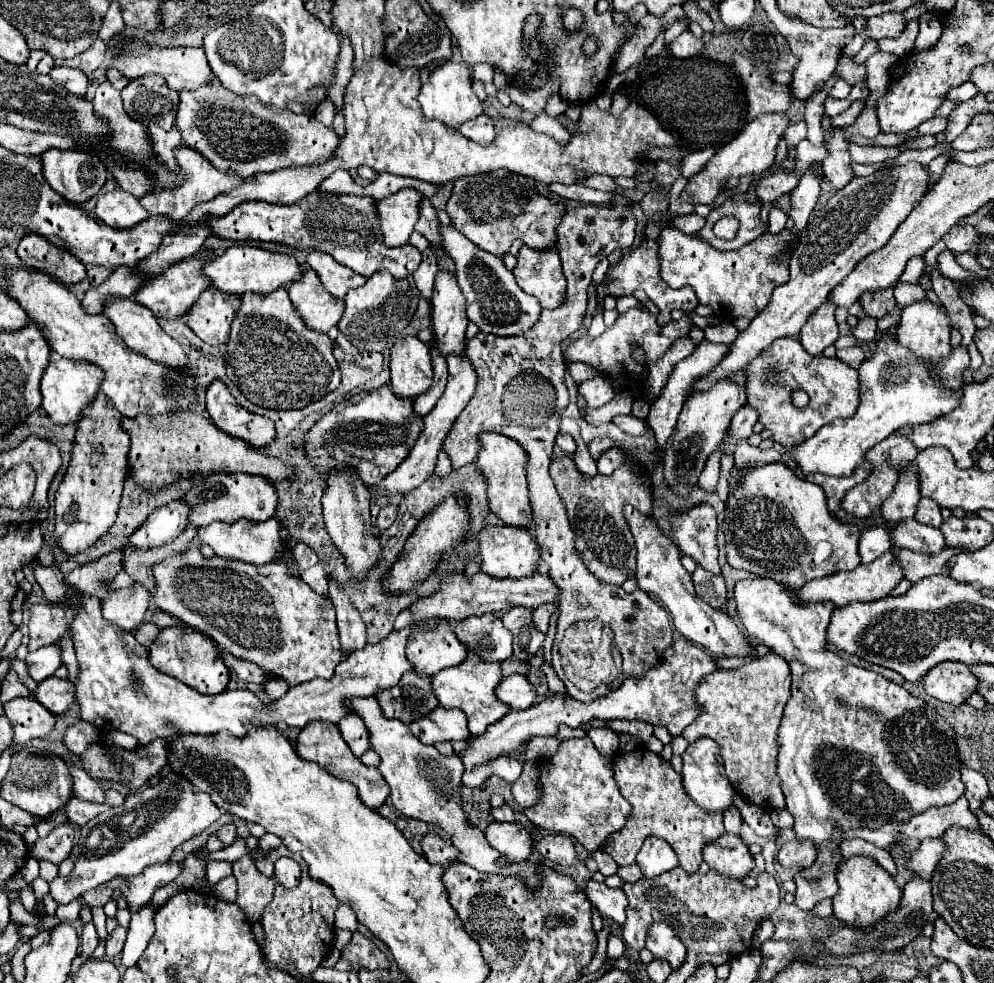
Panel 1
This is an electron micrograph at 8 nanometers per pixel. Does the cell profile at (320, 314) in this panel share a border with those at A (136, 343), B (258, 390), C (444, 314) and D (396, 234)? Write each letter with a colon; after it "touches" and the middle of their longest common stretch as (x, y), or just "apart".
A: apart
B: touches (300, 314)
C: apart
D: apart

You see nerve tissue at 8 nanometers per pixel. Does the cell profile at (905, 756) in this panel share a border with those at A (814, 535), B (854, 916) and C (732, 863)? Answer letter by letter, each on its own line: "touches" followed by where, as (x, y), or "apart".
A: touches (776, 580)
B: touches (836, 879)
C: apart

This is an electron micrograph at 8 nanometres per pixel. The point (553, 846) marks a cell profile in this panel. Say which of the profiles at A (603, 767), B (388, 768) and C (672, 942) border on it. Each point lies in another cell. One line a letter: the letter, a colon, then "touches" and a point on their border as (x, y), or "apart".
A: touches (564, 834)
B: touches (540, 854)
C: apart

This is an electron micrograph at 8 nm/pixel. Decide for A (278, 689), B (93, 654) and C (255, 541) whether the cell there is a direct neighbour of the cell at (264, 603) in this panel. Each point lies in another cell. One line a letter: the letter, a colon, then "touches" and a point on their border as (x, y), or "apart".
A: touches (283, 680)
B: touches (300, 683)
C: touches (260, 564)

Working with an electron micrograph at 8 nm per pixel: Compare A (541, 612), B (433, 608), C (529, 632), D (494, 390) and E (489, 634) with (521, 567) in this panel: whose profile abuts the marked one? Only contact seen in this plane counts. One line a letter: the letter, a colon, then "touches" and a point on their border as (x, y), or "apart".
A: apart
B: touches (508, 577)
C: apart
D: touches (538, 546)
E: apart

